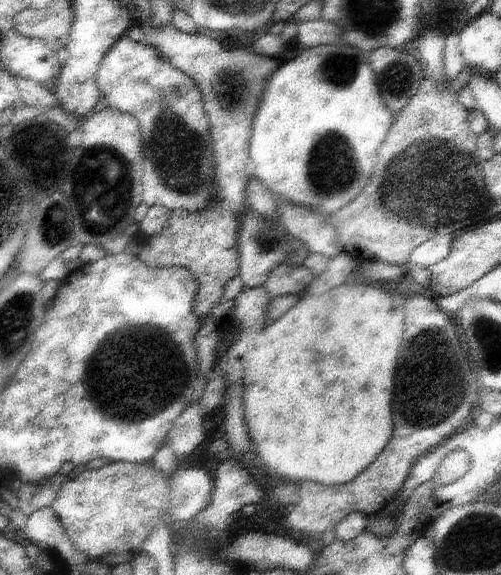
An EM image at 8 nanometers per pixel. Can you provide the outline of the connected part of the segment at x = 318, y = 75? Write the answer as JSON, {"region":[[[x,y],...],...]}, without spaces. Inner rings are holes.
{"region":[[[345,43],[297,47],[271,75],[255,113],[249,147],[249,157],[255,165],[253,173],[275,197],[283,197],[291,205],[319,211],[321,217],[329,219],[339,209],[347,207],[367,185],[393,121],[395,117],[379,95],[373,67],[363,51]]]}

